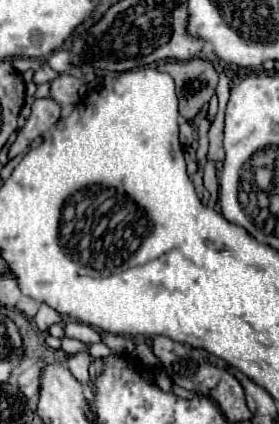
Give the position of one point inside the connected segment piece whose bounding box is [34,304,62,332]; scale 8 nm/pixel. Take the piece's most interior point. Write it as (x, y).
(45, 318)

